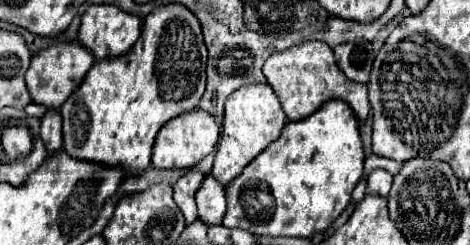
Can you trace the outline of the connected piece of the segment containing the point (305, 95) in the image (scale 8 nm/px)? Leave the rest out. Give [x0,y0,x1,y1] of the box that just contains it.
[263,41,371,123]

